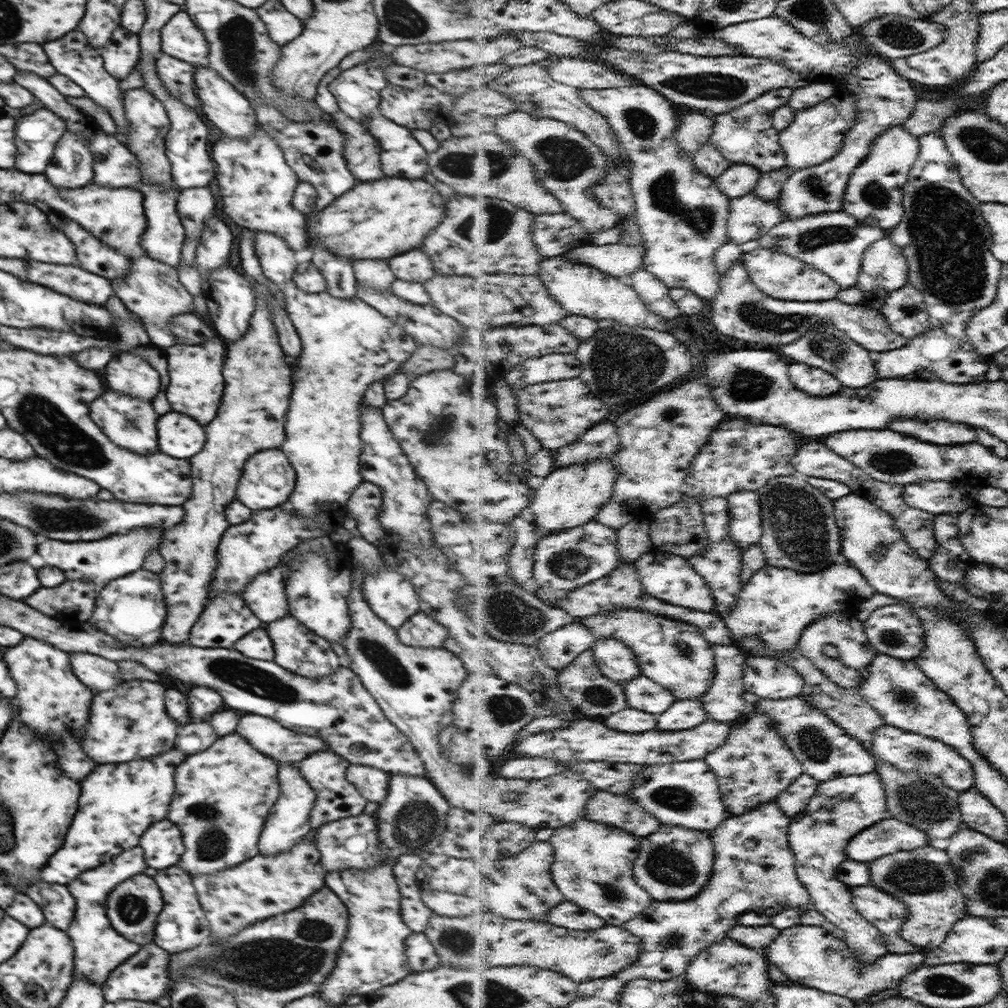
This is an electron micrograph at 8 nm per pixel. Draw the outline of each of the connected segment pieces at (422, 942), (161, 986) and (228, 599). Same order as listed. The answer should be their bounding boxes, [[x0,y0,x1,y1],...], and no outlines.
[[405,932,440,972],[101,943,170,1002],[187,594,263,648]]

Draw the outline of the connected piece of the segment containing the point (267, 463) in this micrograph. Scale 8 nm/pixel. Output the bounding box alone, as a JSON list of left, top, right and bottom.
[236,448,296,510]

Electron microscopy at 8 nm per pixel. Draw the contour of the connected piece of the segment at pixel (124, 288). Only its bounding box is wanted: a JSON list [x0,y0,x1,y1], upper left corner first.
[111,256,193,349]

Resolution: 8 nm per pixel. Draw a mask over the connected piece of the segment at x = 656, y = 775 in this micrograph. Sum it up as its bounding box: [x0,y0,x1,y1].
[631,759,733,832]

